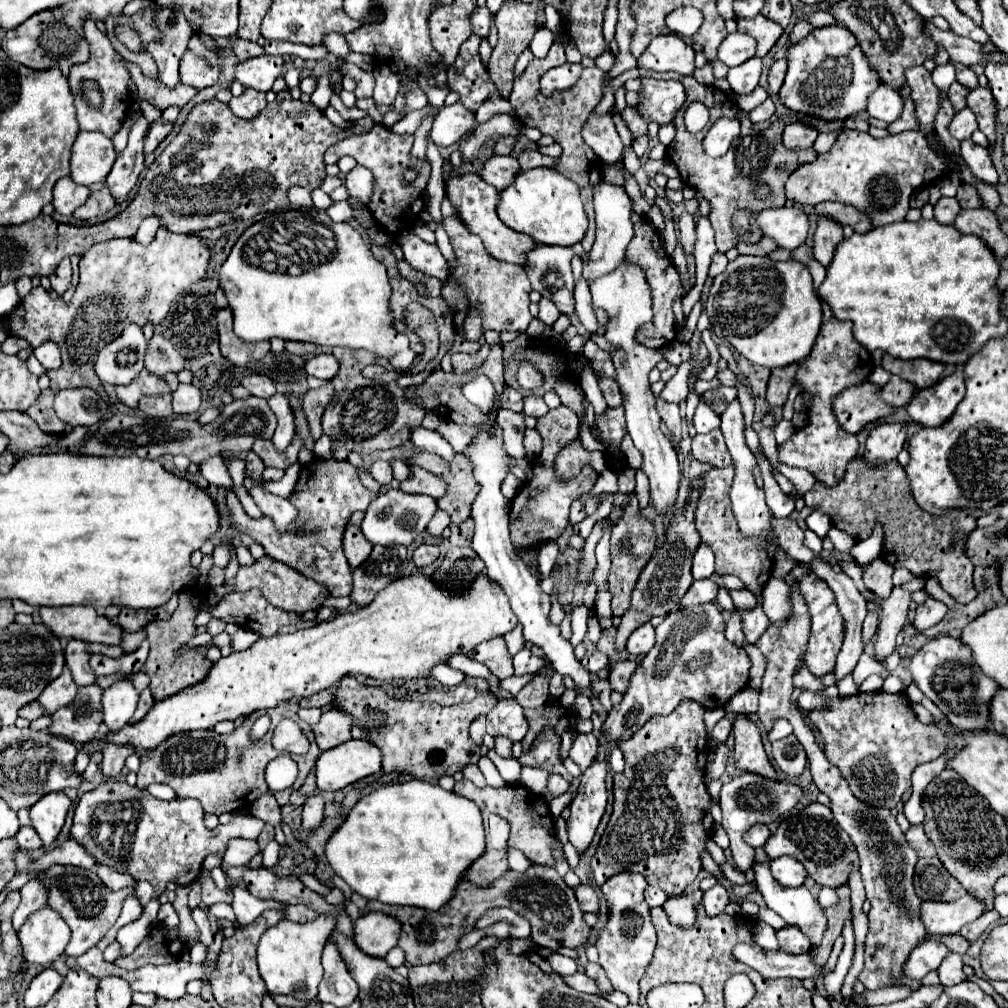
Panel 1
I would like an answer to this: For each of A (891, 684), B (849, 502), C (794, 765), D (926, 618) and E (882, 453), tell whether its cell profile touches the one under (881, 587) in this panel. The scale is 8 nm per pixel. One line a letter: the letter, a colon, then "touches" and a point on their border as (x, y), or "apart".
A: apart
B: touches (887, 562)
C: apart
D: apart
E: apart

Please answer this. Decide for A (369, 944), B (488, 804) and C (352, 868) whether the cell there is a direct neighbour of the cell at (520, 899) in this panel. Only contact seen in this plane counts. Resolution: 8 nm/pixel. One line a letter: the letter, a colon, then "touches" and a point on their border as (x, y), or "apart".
A: touches (392, 918)
B: touches (543, 864)
C: touches (415, 906)

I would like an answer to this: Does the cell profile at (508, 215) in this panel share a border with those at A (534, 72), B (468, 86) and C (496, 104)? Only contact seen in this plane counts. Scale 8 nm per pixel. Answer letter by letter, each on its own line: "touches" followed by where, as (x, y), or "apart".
A: touches (580, 197)
B: apart
C: apart

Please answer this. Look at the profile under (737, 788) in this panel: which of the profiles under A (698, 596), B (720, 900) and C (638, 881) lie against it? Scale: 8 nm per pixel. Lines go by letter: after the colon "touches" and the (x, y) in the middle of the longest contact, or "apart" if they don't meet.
A: apart
B: apart
C: apart

